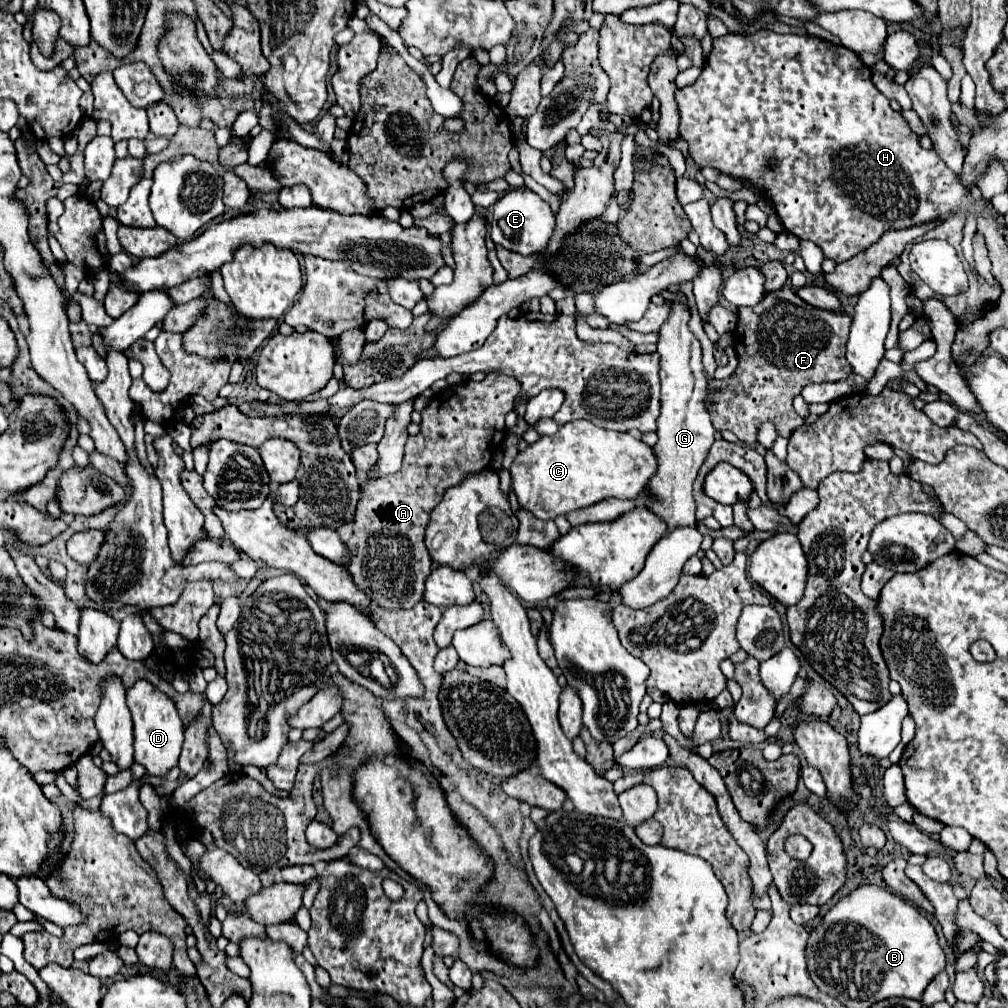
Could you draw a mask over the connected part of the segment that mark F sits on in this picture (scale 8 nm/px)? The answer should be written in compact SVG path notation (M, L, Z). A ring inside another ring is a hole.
M790 287L766 293L762 303L754 307L738 309L738 325L734 331L738 369L732 377L722 381L714 379L710 383L712 399L716 401L714 409L710 409L712 425L718 431L728 429L732 433L758 433L760 425L766 421L766 413L774 413L774 423L782 423L782 431L788 431L790 437L790 433L798 425L802 425L802 419L792 409L792 399L800 395L800 391L810 383L838 381L850 375L852 367L846 361L846 339L850 321L852 317L846 311L822 311L818 307L810 307L806 301L798 299L798 295Z

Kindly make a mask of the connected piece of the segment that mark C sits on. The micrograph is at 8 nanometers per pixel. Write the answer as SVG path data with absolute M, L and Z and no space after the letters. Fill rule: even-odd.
M580 419L562 425L556 435L540 437L538 443L520 451L510 467L510 475L520 507L528 509L538 519L568 515L572 525L614 521L636 509L636 501L622 499L638 499L646 489L650 475L654 475L654 451L628 433L606 431Z

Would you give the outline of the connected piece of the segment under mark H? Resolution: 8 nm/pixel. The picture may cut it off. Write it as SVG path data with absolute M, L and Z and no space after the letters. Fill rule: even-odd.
M758 31L756 35L728 33L714 41L714 49L710 53L708 65L704 65L698 81L690 87L676 91L676 101L680 107L680 133L690 147L690 155L694 157L694 161L700 167L710 165L710 167L716 167L718 171L738 177L742 181L752 181L752 183L760 183L760 185L764 183L766 195L774 203L774 209L776 209L782 225L786 227L786 231L794 233L798 239L814 241L824 251L824 255L828 259L834 259L836 263L846 261L846 259L854 257L858 251L870 247L886 231L910 229L910 227L932 223L938 219L948 221L960 213L978 217L982 213L992 211L994 207L988 199L984 199L984 197L974 199L972 193L966 187L962 187L962 181L958 179L958 175L954 171L950 171L950 167L946 167L946 163L942 163L942 159L938 159L938 153L934 149L920 147L918 135L914 131L910 131L910 127L906 125L902 115L890 107L890 101L874 87L870 77L872 77L870 69L860 61L860 57L854 51L850 51L842 45L834 45L830 41L812 37L812 35L782 35L782 33L774 33L774 31ZM772 157L778 161L778 167L768 169L768 159L772 159Z

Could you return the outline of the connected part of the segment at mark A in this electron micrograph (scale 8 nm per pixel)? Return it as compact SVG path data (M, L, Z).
M488 373L480 383L462 381L458 385L450 385L448 389L436 393L432 403L424 407L420 433L408 437L404 449L402 469L394 475L368 481L362 485L362 495L356 507L354 517L354 535L346 543L352 551L352 559L348 563L348 571L354 577L354 583L366 591L374 603L384 609L410 609L422 599L424 579L432 571L430 551L422 543L426 533L426 523L430 521L430 511L442 501L442 495L448 487L454 487L468 473L478 473L488 467L492 455L502 447L506 429L504 417L514 409L514 399L518 395L518 381L502 375Z

